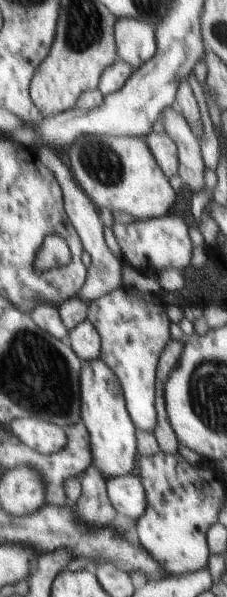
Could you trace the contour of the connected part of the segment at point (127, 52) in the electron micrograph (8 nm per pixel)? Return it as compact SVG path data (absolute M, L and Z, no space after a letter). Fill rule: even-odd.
M119 17L116 22L118 56L136 72L157 51L155 30L142 19Z

